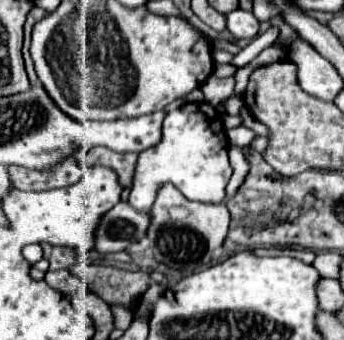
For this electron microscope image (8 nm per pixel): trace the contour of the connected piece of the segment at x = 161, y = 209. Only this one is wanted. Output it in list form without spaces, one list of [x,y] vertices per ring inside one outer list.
[[[163,186],[157,194],[157,202],[151,210],[151,226],[149,226],[149,240],[155,260],[181,270],[185,274],[193,274],[203,270],[211,262],[211,254],[215,248],[223,244],[229,230],[229,210],[225,204],[201,204],[187,200],[179,190],[173,186]]]

